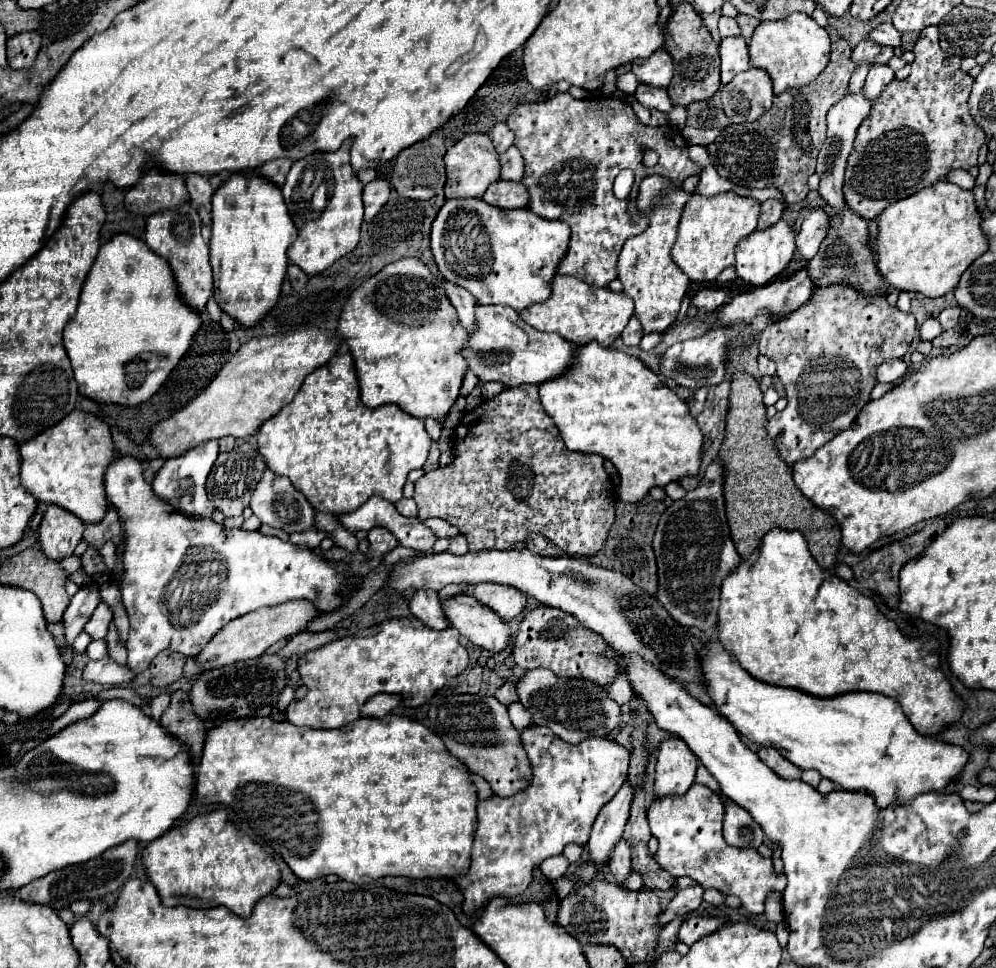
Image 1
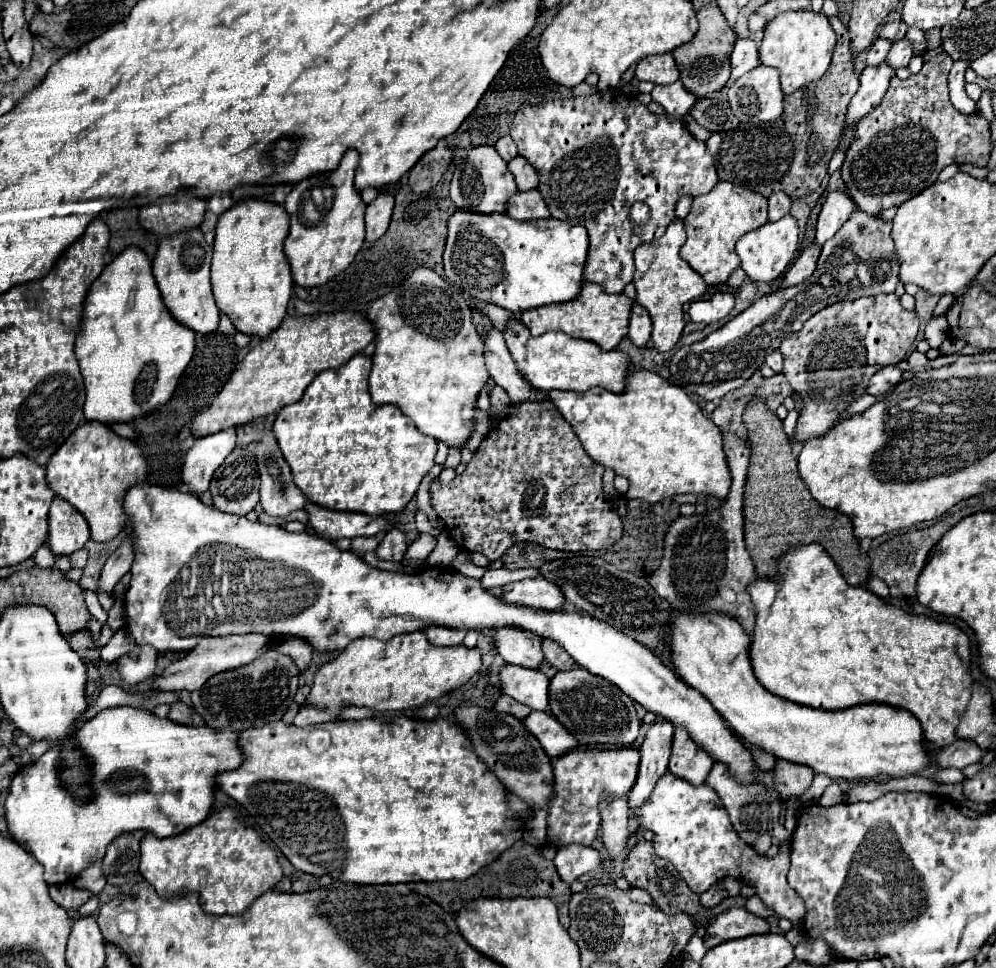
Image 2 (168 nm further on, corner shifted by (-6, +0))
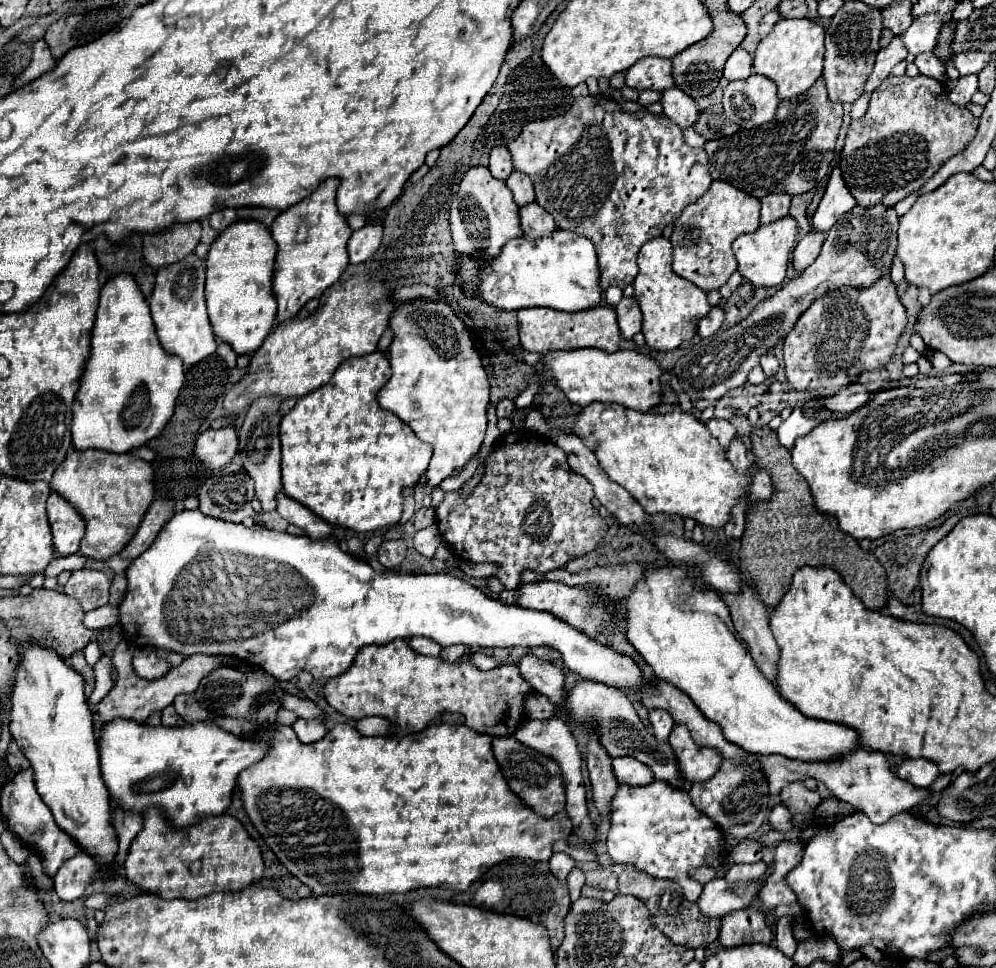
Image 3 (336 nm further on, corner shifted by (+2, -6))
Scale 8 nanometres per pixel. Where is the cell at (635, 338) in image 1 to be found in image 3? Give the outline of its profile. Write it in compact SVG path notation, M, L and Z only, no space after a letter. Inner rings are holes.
M623 298L617 308L617 320L619 320L619 328L621 334L631 340L637 332L641 332L641 310L635 298Z

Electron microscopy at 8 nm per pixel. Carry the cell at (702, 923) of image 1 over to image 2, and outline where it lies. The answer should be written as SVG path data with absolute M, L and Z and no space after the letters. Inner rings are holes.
M729 908L721 912L705 934L705 946L715 948L717 944L723 944L727 940L737 940L741 936L753 936L753 934L767 934L769 922L765 918L759 918L751 914L745 908Z

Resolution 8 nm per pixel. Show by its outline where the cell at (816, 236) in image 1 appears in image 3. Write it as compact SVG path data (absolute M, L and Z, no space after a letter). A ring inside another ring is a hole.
M835 168L831 172L831 178L829 178L827 190L821 198L821 204L815 210L813 230L827 232L839 220L839 216L849 212L853 206L855 206L855 198L851 196L851 192L847 192L847 186L843 184L839 168Z

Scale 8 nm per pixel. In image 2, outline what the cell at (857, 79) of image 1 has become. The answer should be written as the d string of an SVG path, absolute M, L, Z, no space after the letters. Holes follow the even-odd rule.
M877 38L875 44L871 46L871 50L867 52L867 64L869 64L869 66L875 66L875 64L883 62L885 56L887 56L887 52L889 52L889 48L891 48L891 40Z

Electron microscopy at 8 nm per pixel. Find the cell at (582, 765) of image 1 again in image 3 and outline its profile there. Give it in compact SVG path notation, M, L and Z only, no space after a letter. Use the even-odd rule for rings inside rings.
M629 756L613 760L613 774L619 784L631 786L631 788L653 782L653 772L645 764L641 764L635 758L629 758Z

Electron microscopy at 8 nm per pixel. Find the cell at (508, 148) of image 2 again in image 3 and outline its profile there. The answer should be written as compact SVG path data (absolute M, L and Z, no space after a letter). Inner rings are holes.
M495 146L489 154L489 170L495 178L499 180L507 180L507 176L513 172L513 164L511 164L511 154L505 146Z

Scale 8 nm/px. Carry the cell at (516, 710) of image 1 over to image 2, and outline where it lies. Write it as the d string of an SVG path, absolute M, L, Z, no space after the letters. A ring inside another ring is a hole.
M531 712L523 724L541 742L549 756L563 756L579 746L575 736L571 736L551 712Z

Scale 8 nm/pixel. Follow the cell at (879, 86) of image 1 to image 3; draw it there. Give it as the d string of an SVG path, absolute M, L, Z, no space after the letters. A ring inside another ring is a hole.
M935 14L923 16L923 20L915 20L907 28L907 32L901 34L901 42L905 44L907 52L913 56L917 56L919 52L933 50L941 26L943 26L943 22L939 20L939 16L935 16Z

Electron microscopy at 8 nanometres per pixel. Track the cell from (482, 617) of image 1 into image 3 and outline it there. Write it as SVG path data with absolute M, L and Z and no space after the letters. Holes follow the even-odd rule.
M523 654L517 658L515 666L519 668L519 674L523 676L523 680L527 680L531 684L533 690L537 690L539 694L547 696L557 708L563 702L563 670L553 666L551 662L539 660L533 654Z

